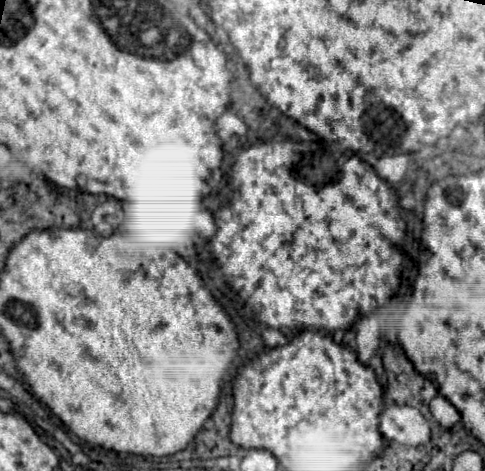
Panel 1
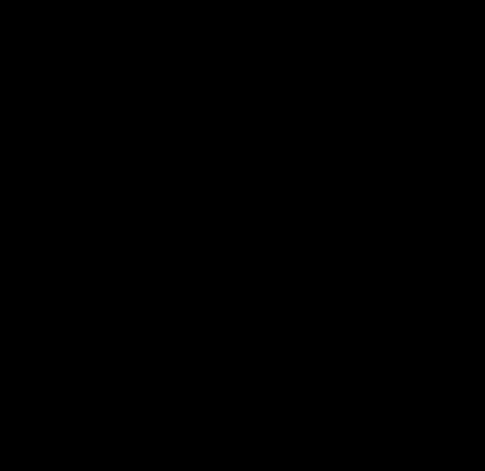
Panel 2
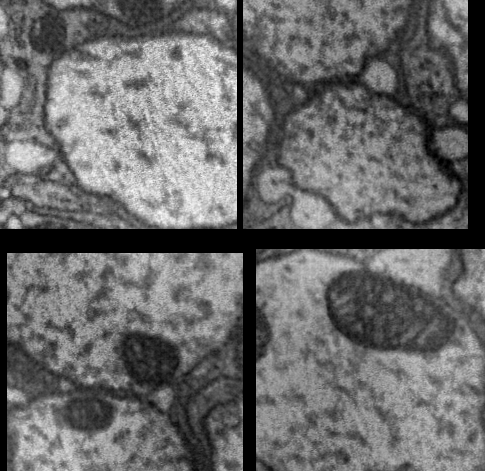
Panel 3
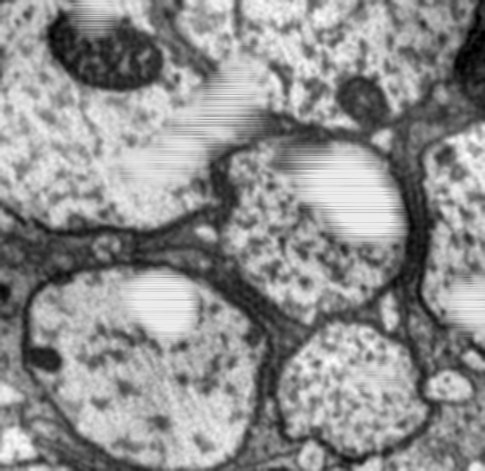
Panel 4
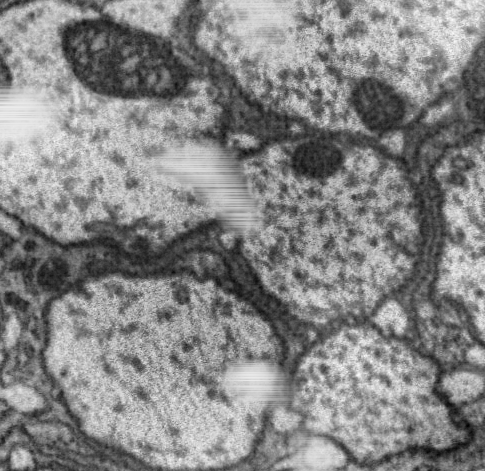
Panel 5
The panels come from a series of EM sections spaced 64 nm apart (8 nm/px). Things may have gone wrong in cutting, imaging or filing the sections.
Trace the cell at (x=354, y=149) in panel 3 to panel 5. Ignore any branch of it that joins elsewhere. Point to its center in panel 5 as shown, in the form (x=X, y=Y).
(x=374, y=395)

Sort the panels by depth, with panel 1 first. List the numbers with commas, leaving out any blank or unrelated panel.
1, 4, 5, 3

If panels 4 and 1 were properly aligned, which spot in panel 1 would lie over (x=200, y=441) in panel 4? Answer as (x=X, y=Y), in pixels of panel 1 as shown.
(x=157, y=427)

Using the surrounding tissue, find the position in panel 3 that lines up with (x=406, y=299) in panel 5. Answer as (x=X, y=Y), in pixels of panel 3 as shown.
(x=389, y=56)

